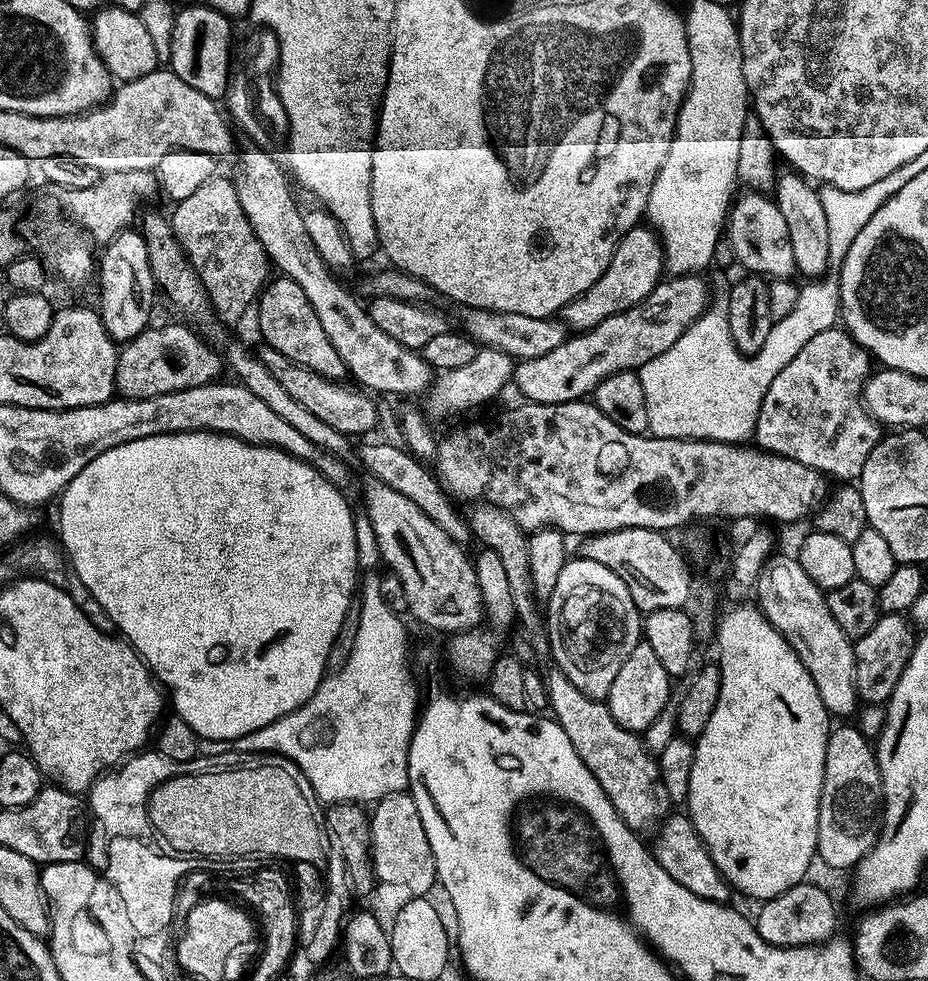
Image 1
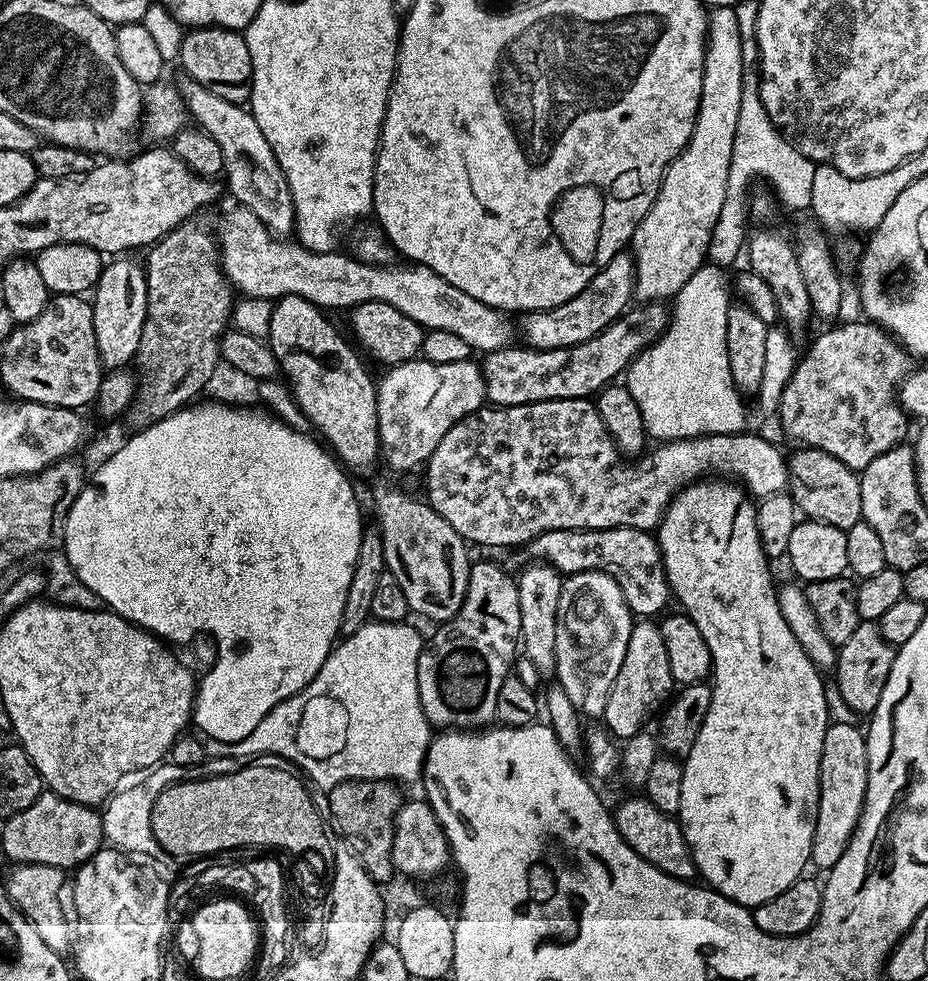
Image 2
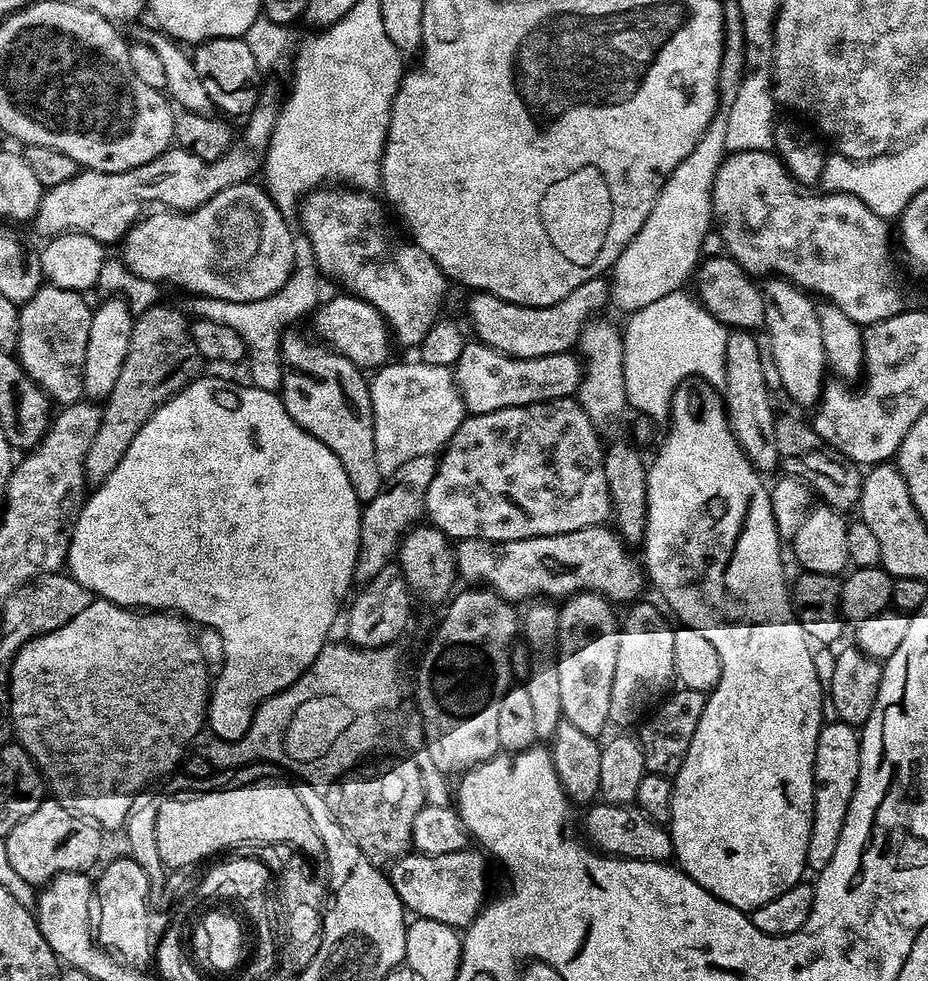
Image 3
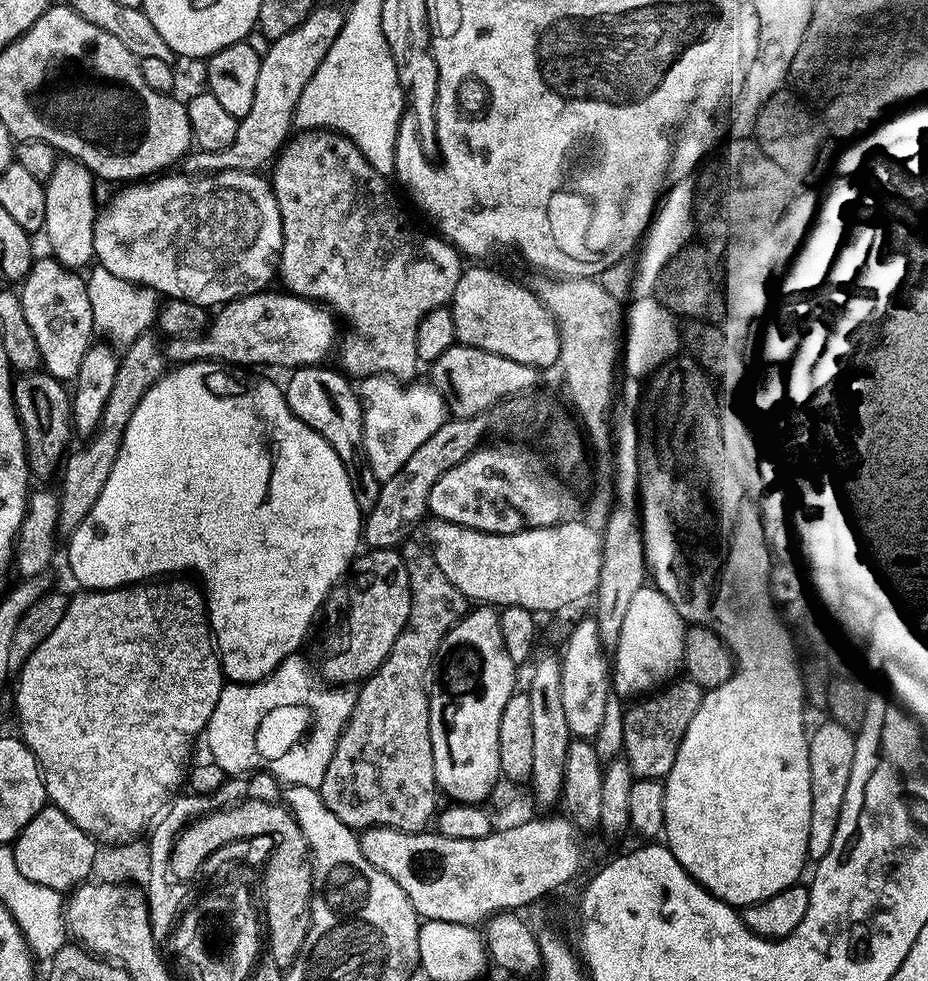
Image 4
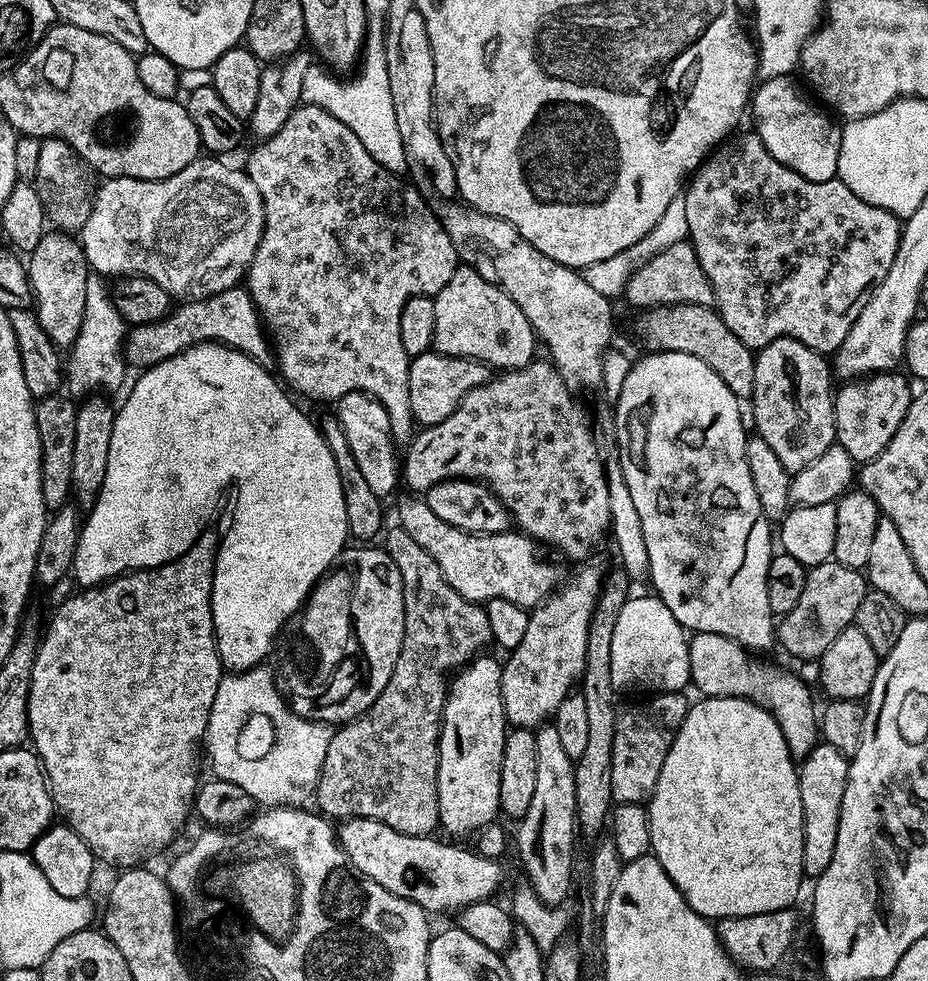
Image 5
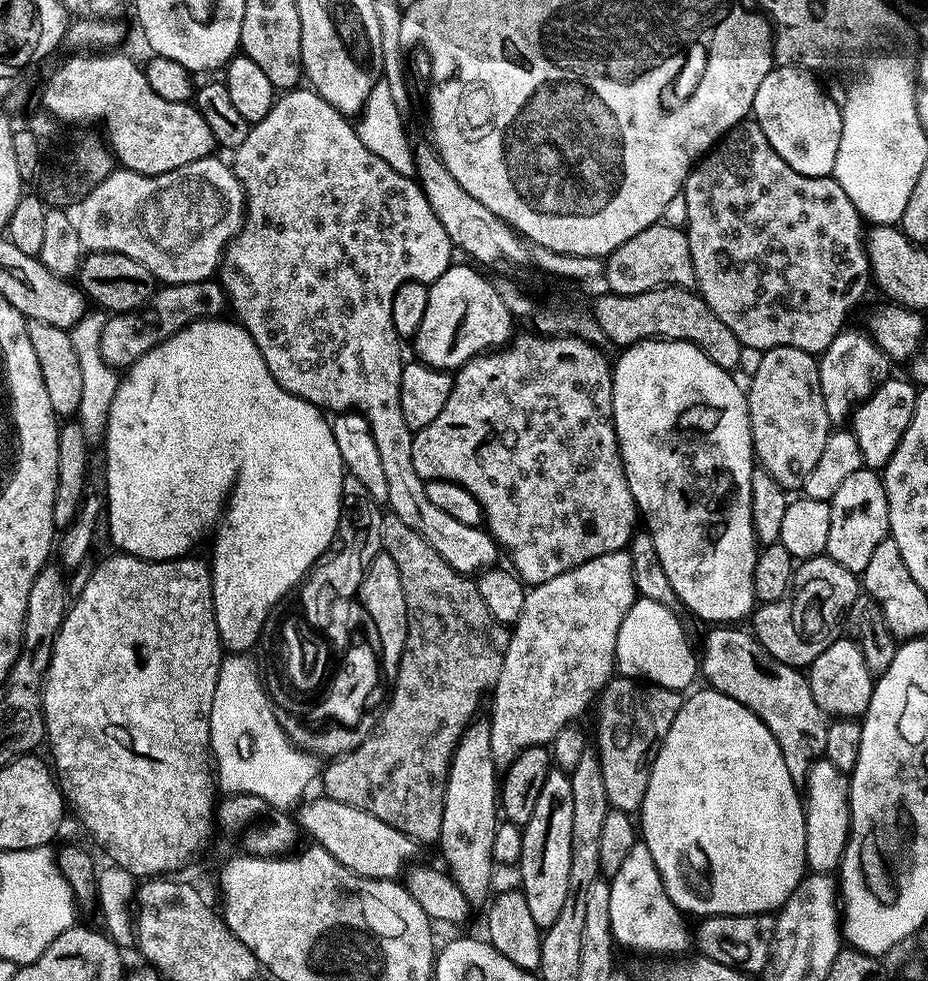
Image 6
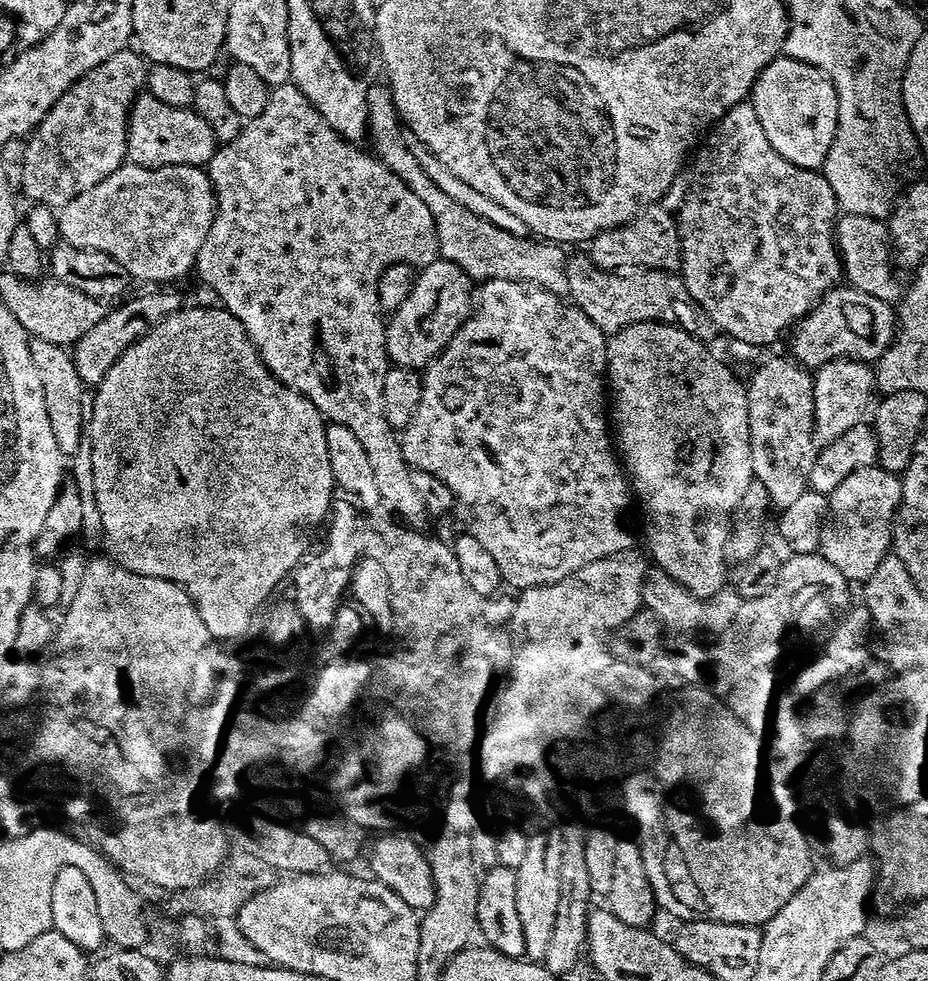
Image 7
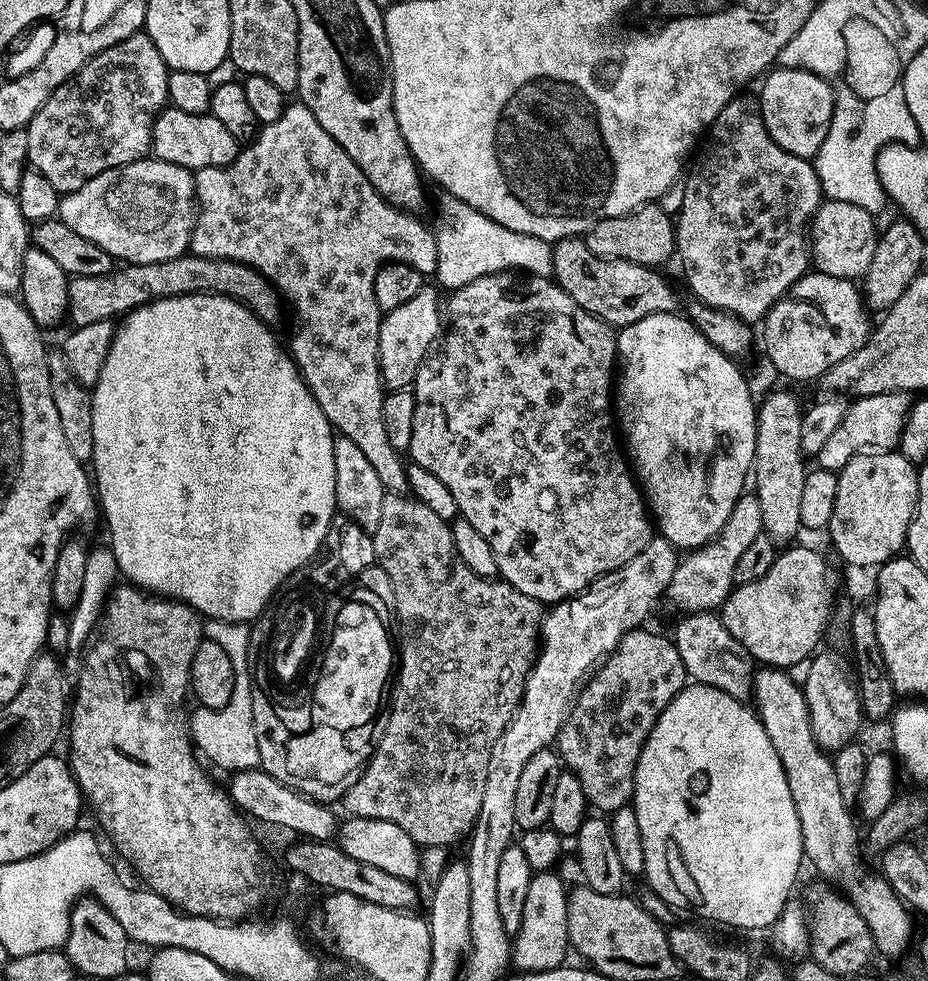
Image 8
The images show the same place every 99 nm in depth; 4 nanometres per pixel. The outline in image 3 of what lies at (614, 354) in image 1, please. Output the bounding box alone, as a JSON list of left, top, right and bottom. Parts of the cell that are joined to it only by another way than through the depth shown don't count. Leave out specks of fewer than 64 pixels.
[454,342,582,416]

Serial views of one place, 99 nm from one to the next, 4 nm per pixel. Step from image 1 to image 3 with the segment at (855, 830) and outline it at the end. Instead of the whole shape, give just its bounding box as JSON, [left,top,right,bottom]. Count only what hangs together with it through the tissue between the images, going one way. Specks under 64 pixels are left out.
[806,722,860,874]

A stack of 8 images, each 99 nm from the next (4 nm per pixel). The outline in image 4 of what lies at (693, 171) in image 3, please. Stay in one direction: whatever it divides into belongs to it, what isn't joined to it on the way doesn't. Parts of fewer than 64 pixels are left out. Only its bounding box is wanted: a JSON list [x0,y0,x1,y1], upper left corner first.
[598,179,696,302]

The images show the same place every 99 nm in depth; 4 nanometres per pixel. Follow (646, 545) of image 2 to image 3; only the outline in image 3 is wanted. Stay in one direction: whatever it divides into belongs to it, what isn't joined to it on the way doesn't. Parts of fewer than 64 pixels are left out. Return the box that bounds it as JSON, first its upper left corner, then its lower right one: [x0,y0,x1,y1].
[454,526,646,602]

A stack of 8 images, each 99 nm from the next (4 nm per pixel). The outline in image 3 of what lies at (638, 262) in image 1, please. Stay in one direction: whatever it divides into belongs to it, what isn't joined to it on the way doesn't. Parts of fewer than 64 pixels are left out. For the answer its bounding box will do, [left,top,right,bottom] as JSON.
[468,278,610,358]

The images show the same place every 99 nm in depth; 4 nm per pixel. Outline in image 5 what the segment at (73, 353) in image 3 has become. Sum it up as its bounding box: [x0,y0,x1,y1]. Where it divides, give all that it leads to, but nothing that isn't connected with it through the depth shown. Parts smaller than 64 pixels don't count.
[26,230,90,350]

